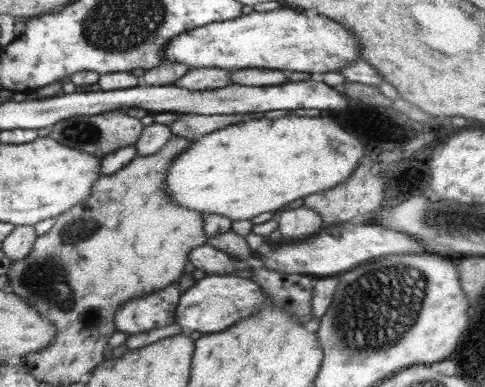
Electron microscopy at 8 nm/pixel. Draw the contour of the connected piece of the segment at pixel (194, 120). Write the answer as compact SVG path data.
M182 114L178 119L170 124L173 135L186 139L198 139L214 130L226 128L238 122L246 122L250 118L260 119L258 115L244 114L214 114L214 116L204 116L202 114Z

